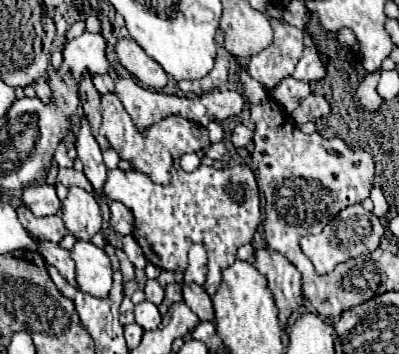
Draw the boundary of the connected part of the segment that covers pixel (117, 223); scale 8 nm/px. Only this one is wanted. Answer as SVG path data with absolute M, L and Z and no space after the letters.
M112 201L109 204L110 224L121 235L133 233L133 213L119 201Z

